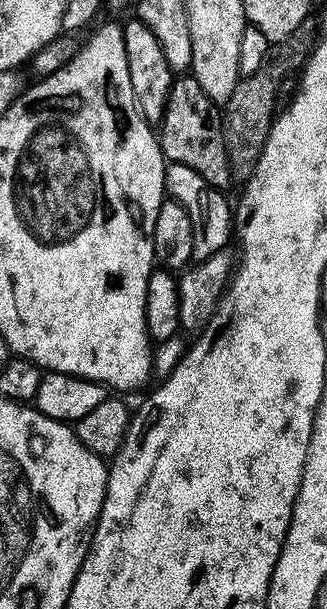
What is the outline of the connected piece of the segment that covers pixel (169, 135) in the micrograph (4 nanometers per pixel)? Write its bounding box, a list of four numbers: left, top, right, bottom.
[159,76,232,188]

